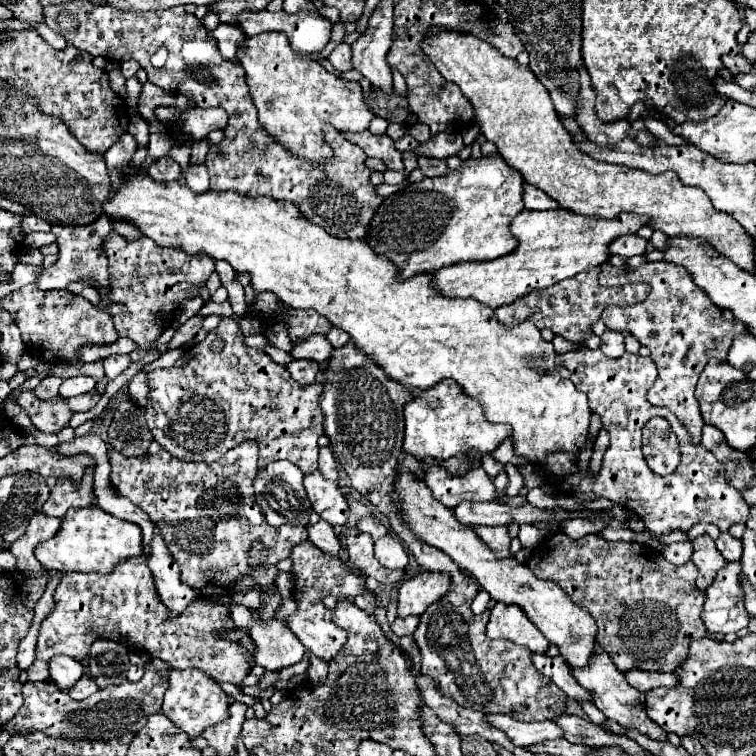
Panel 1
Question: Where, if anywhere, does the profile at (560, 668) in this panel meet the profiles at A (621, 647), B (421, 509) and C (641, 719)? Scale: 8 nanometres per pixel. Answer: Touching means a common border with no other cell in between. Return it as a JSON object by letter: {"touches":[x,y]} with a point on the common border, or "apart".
{"A":"apart","B":{"touches":[564,659]},"C":{"touches":[579,683]}}

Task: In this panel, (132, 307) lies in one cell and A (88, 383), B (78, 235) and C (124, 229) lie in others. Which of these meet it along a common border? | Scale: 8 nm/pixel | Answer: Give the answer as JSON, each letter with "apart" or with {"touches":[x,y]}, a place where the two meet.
{"A":"apart","B":{"touches":[106,260]},"C":{"touches":[125,237]}}

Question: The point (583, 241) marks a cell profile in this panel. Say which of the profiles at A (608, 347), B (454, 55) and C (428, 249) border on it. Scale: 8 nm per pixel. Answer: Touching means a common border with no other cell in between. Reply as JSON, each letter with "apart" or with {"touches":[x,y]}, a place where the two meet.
{"A":"apart","B":{"touches":[607,218]},"C":{"touches":[494,258]}}

